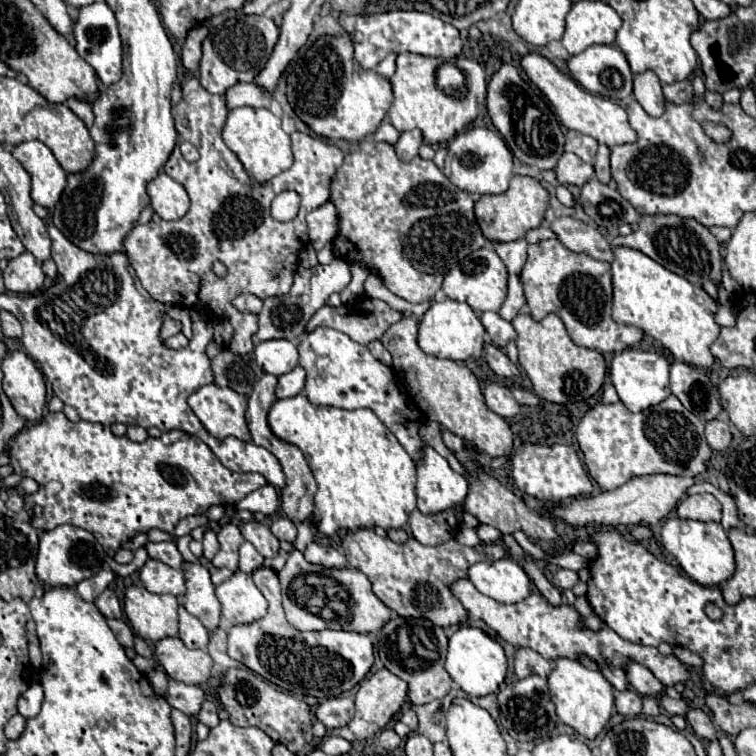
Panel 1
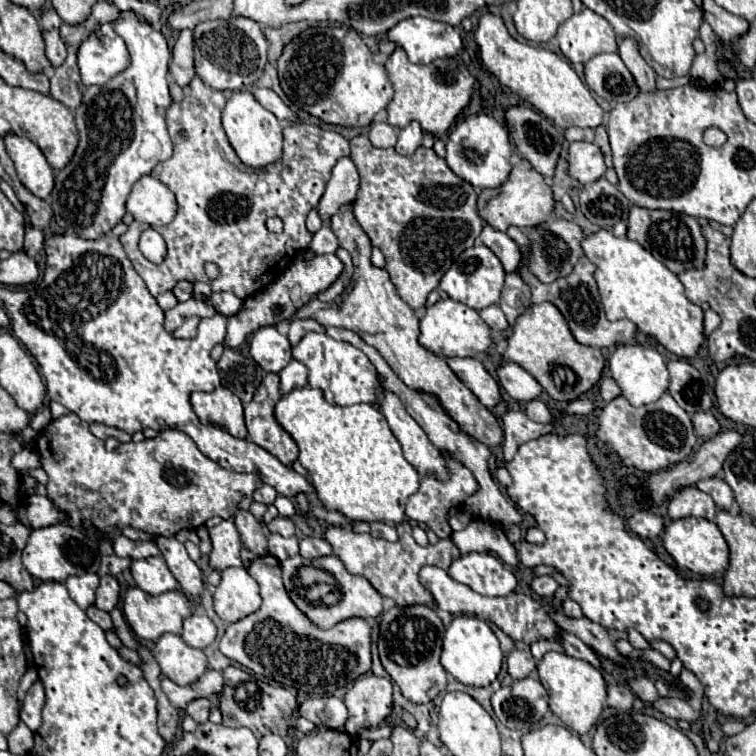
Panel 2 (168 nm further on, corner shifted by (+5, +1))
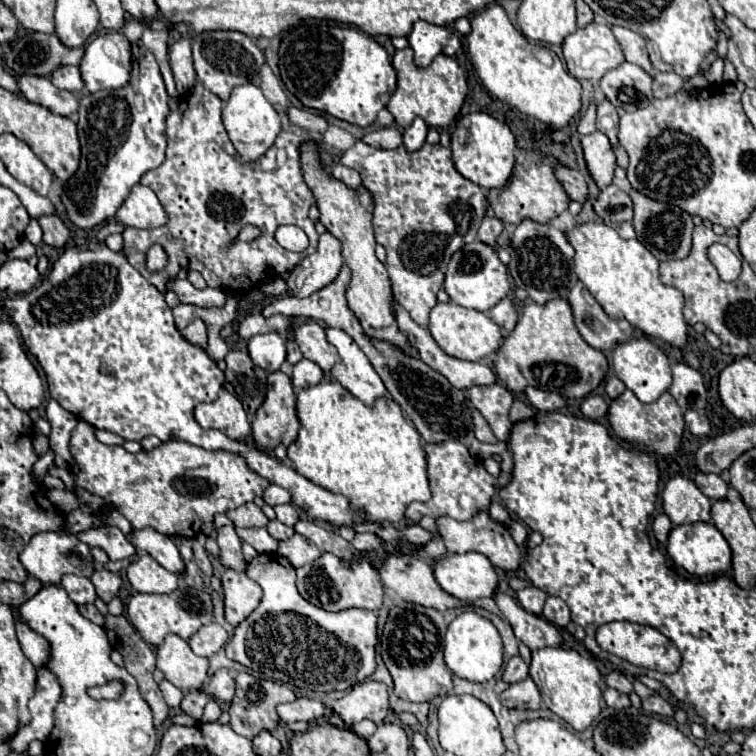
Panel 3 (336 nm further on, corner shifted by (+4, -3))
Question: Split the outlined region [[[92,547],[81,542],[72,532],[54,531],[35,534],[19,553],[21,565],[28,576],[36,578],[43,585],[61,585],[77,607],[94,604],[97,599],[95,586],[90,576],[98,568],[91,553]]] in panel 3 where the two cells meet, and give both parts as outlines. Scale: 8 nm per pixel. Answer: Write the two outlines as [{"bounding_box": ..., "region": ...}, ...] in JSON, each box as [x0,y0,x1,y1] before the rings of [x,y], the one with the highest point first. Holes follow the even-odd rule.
[{"bounding_box":[19,530,98,585],"region":[[[50,530],[35,534],[28,544],[22,547],[19,560],[28,576],[36,578],[43,585],[60,585],[61,579],[67,574],[90,578],[96,572],[98,567],[94,562],[91,549],[92,547],[85,542],[81,542],[72,532]]]},{"bounding_box":[60,574,98,607],"region":[[[67,574],[61,579],[60,585],[67,591],[67,595],[75,602],[77,607],[86,604],[94,604],[95,599],[98,598],[95,586],[91,583],[90,578],[75,576],[75,574]]]}]

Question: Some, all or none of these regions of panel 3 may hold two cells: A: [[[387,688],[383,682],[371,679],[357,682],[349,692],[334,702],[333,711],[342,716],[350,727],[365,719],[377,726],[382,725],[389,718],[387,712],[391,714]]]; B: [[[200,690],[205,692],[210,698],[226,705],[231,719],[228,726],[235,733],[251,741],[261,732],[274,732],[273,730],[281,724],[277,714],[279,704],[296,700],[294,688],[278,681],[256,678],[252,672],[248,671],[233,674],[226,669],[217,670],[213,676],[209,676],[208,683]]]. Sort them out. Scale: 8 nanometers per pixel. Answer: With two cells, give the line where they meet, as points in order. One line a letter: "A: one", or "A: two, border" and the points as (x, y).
A: one
B: two, border (235, 674), (233, 677), (234, 693), (226, 705)

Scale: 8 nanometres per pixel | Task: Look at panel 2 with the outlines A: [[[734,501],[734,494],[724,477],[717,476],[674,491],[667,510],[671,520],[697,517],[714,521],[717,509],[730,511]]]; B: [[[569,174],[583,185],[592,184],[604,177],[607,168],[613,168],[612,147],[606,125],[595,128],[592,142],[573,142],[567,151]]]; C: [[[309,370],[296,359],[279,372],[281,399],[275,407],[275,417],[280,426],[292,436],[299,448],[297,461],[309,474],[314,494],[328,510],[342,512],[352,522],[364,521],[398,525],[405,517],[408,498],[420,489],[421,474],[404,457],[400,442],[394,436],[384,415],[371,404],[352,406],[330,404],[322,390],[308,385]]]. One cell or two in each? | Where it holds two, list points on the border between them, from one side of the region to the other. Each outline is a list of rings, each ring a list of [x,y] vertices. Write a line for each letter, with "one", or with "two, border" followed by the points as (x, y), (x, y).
A: two, border (694, 485), (705, 491), (717, 508)
B: two, border (593, 140), (601, 151), (607, 167)
C: two, border (307, 385), (296, 387), (281, 396)

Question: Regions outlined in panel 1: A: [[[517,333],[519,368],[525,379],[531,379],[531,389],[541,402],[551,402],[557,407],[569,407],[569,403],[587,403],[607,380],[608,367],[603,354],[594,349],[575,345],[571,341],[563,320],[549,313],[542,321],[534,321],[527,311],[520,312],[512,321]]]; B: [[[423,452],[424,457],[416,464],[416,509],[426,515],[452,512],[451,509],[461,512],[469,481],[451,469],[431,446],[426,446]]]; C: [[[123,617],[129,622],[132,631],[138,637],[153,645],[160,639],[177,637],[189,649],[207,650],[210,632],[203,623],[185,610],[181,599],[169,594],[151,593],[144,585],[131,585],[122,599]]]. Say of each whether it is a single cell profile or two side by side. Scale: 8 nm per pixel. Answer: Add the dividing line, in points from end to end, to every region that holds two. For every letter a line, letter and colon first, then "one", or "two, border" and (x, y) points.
A: one
B: one
C: two, border (180, 602), (177, 607), (177, 635)

